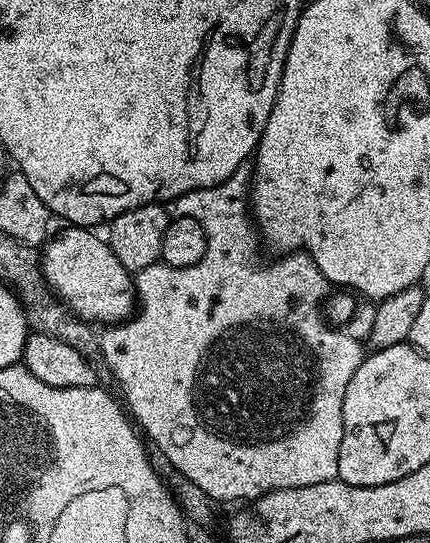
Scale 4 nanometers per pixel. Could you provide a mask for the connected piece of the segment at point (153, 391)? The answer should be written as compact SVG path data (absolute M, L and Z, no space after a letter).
M243 166L218 185L191 191L171 200L170 211L173 216L194 217L202 225L202 229L206 229L206 253L202 261L189 267L167 267L161 261L135 272L138 310L134 317L129 317L122 323L105 326L98 335L103 355L102 363L107 367L111 378L120 382L120 391L125 399L123 402L126 407L128 402L127 410L138 427L140 422L139 430L147 436L151 446L166 453L178 473L194 481L194 485L198 485L198 489L205 491L213 501L220 502L221 499L224 503L232 503L235 499L251 501L260 498L267 491L298 489L306 485L330 483L337 478L338 453L342 445L342 401L346 397L346 385L350 385L350 377L354 377L362 358L361 340L350 337L347 330L340 328L339 331L338 328L331 327L324 320L324 315L320 312L320 302L327 297L330 284L308 254L294 251L281 254L273 263L260 263L260 255L256 252L258 231L250 214L249 195L250 171L247 166Z

